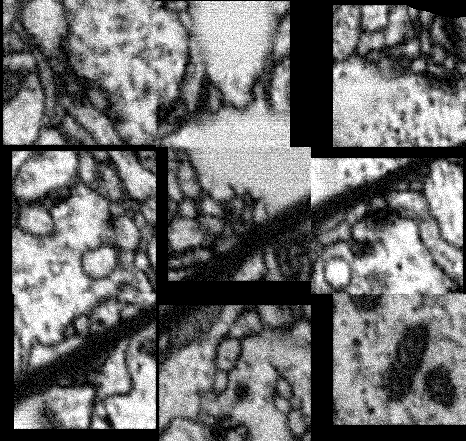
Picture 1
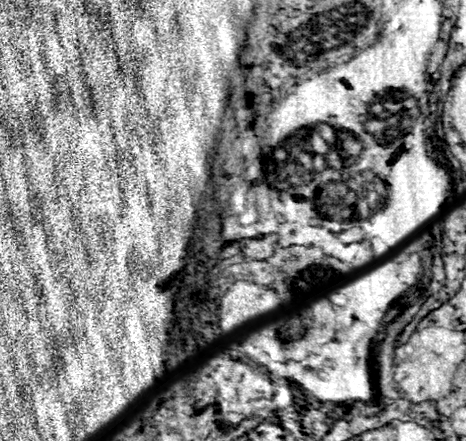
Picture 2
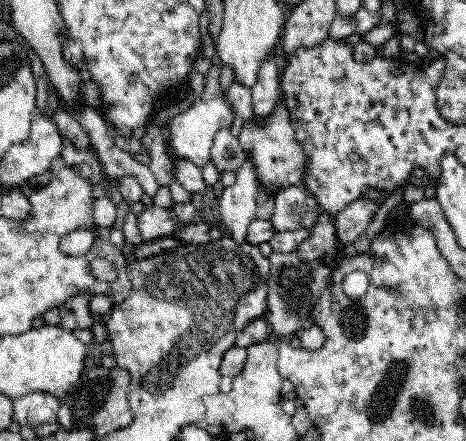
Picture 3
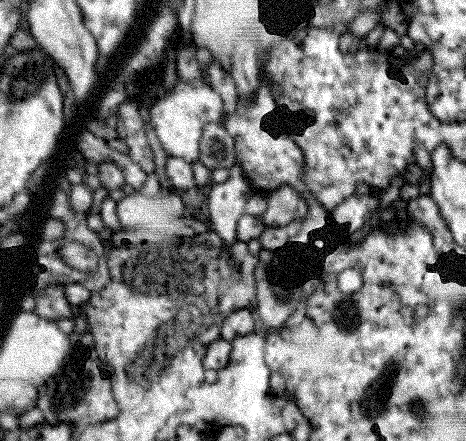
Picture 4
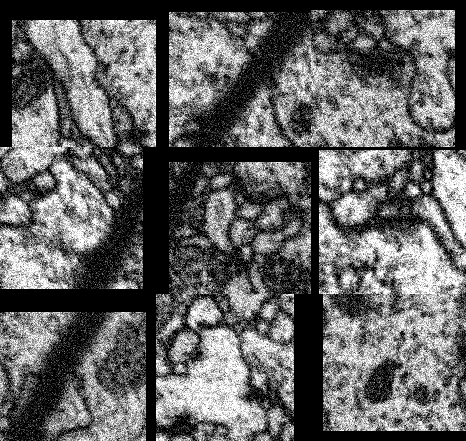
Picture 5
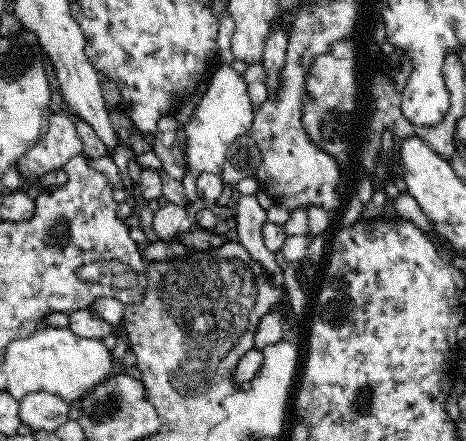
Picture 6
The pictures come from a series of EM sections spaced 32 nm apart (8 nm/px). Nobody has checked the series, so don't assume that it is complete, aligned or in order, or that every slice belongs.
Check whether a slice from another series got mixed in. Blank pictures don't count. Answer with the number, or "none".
2

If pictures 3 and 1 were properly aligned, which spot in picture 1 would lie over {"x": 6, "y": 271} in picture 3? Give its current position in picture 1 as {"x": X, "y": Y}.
{"x": 28, "y": 289}

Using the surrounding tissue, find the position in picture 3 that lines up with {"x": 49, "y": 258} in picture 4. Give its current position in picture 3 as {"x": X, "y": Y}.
{"x": 75, "y": 273}

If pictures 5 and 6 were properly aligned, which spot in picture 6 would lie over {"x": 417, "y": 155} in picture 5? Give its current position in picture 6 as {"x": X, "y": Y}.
{"x": 390, "y": 155}

